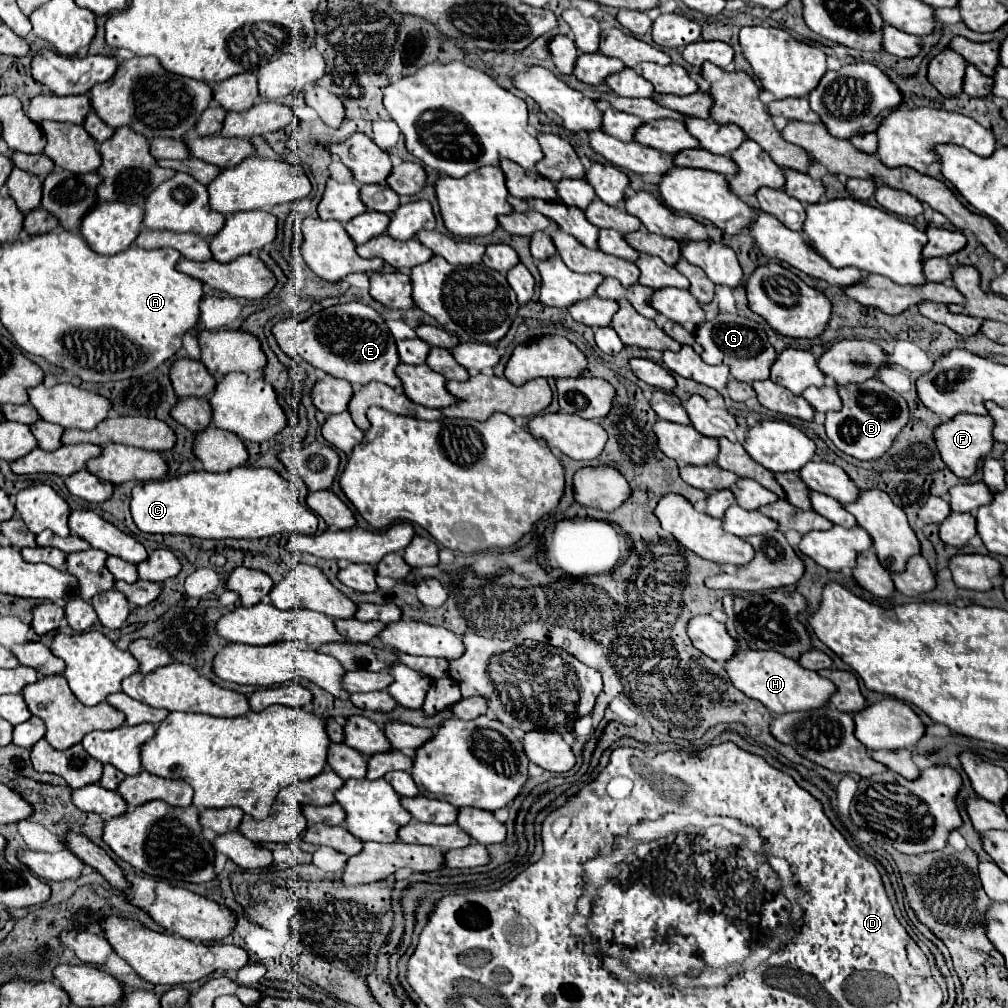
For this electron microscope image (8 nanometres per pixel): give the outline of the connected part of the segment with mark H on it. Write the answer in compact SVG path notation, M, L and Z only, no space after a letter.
M738 646L736 654L724 664L724 668L732 684L742 694L762 702L774 714L822 708L830 700L830 694L834 694L834 684L828 678L822 678L812 670L800 668L796 660L786 658L774 650L752 650Z

